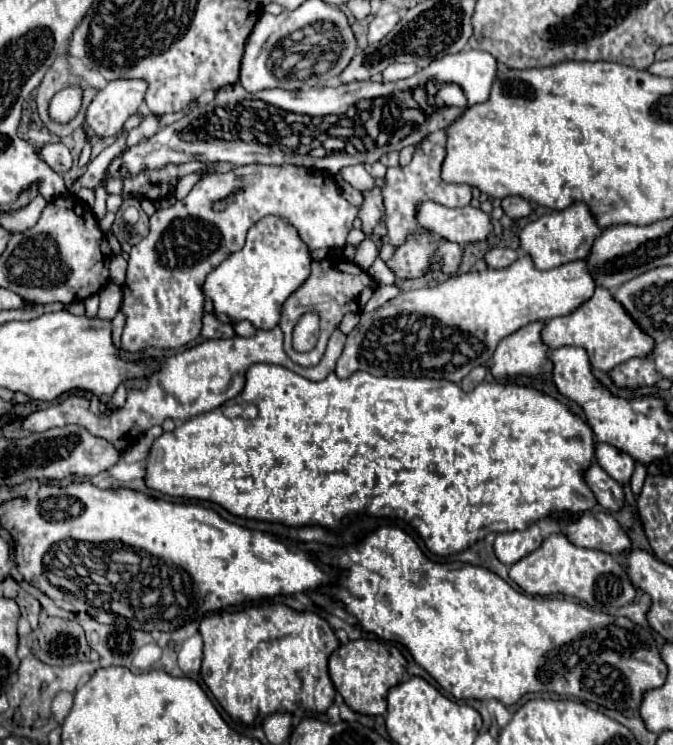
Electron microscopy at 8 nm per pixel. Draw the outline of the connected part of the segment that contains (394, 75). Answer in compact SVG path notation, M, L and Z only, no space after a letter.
M390 64L382 76L384 76L384 82L396 82L396 80L404 80L404 78L410 78L414 76L418 70L416 64Z

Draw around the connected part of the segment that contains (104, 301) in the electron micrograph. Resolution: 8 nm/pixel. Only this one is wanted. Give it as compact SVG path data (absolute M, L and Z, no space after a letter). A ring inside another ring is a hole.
M108 282L100 290L100 310L98 310L98 316L112 320L116 316L116 312L120 310L120 306L122 306L122 288L116 286L114 282Z

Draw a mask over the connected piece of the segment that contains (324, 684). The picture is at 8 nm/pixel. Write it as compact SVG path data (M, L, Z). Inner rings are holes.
M260 604L240 612L212 612L200 622L203 640L202 678L220 706L244 724L258 724L274 712L298 708L326 712L336 690L328 674L328 658L340 646L330 624L314 612L296 612L284 604Z

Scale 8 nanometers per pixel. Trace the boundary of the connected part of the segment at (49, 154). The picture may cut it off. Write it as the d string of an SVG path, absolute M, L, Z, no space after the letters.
M54 142L54 144L46 144L40 148L40 154L42 154L42 160L52 166L54 170L58 170L60 174L66 174L70 168L72 168L72 156L70 156L70 150L60 144L60 142Z

